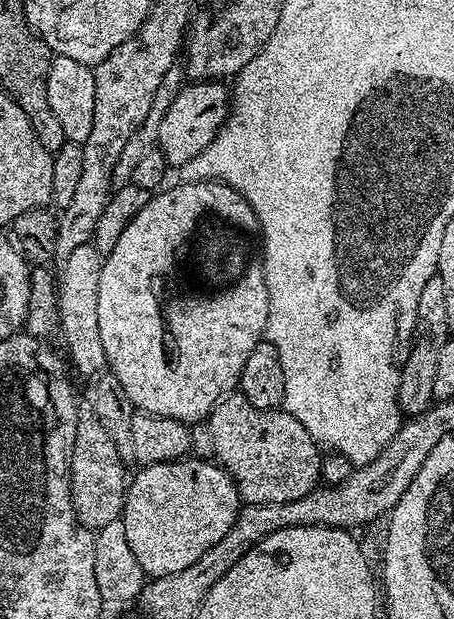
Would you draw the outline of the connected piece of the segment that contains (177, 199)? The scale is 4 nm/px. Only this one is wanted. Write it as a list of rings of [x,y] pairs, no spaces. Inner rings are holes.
[[[187,181],[177,183],[174,189],[166,188],[164,191],[158,192],[156,195],[150,196],[147,207],[143,207],[143,211],[139,211],[139,215],[135,215],[135,219],[131,219],[131,223],[127,223],[127,227],[123,227],[123,235],[119,235],[119,243],[115,243],[115,248],[110,253],[104,254],[101,262],[101,270],[99,271],[99,335],[103,338],[103,351],[108,368],[119,379],[119,383],[123,383],[123,391],[127,391],[127,395],[131,399],[134,410],[142,413],[154,413],[160,417],[167,419],[175,419],[186,423],[204,422],[212,413],[223,397],[229,396],[238,388],[241,372],[243,371],[243,363],[247,363],[247,355],[251,355],[251,351],[255,351],[255,347],[265,337],[265,328],[267,327],[267,319],[269,318],[269,288],[265,285],[265,267],[263,264],[262,254],[259,252],[259,238],[261,236],[261,224],[257,221],[255,211],[251,207],[251,203],[247,203],[247,199],[243,199],[243,195],[239,195],[239,191],[235,191],[231,186],[225,185],[222,181]],[[207,213],[211,213],[213,219],[213,243],[209,247],[209,255],[205,259],[205,263],[225,263],[223,271],[221,265],[217,267],[217,273],[201,273],[203,281],[207,279],[207,291],[209,293],[193,293],[193,291],[185,291],[185,297],[179,297],[179,307],[163,307],[163,311],[159,311],[157,307],[157,287],[159,281],[165,279],[165,273],[171,265],[171,257],[161,255],[161,231],[169,231],[169,223],[165,223],[165,219],[191,219],[191,223],[197,221],[197,217],[203,217]]]

